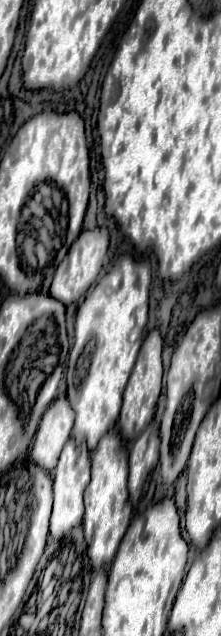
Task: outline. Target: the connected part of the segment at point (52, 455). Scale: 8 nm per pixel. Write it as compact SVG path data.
M65 396L57 398L45 412L31 448L33 462L45 472L53 472L53 468L57 466L61 448L71 438L73 420L75 412Z

